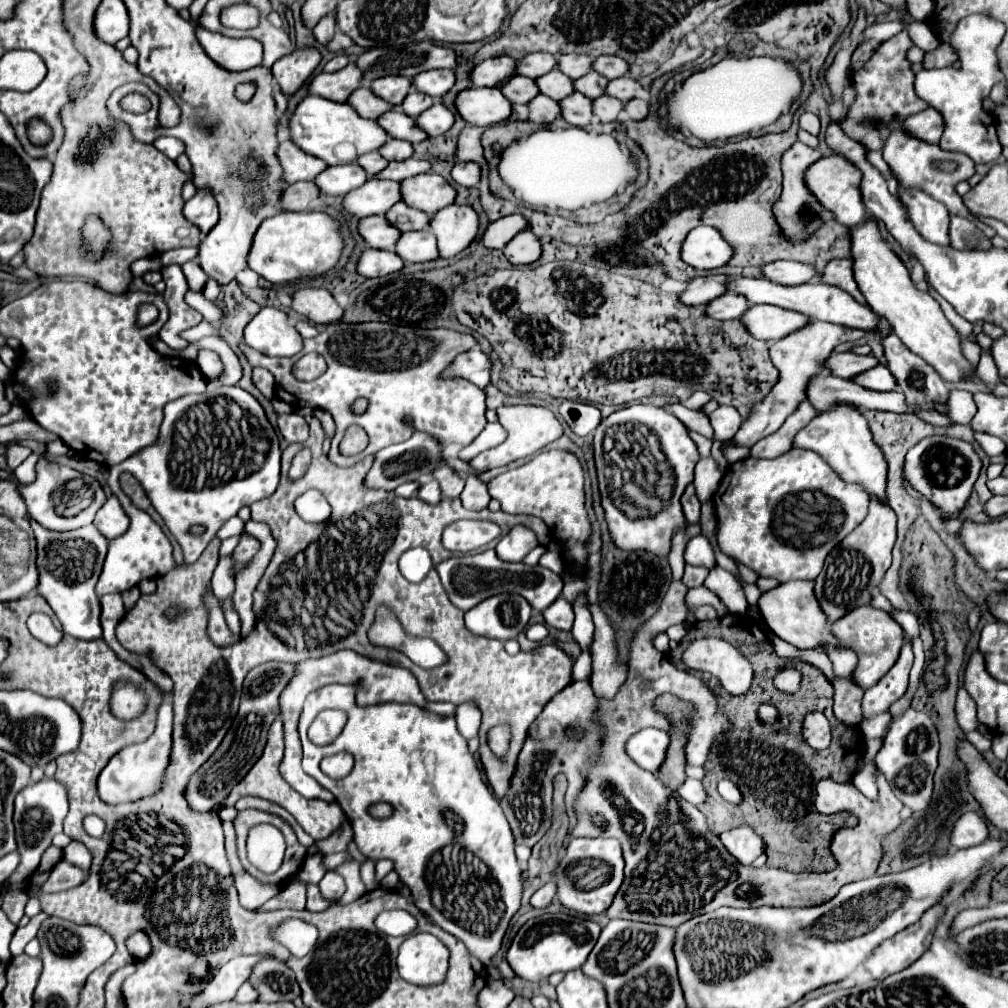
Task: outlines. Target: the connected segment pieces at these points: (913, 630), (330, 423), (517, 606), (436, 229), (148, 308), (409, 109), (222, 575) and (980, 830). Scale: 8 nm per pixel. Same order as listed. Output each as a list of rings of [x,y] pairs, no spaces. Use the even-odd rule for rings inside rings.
[[[894,609],[890,615],[896,619],[896,623],[898,623],[898,625],[902,625],[902,629],[906,631],[906,635],[908,635],[908,637],[918,635],[918,621],[916,621],[916,617],[914,617],[910,611]]]
[[[318,409],[316,413],[314,413],[314,417],[316,419],[320,419],[320,423],[322,423],[322,427],[324,427],[324,433],[326,433],[326,437],[334,437],[334,419],[332,419],[332,415],[328,413],[328,411],[322,411],[322,409]]]
[[[500,593],[468,609],[464,613],[464,621],[474,635],[508,641],[524,631],[530,619],[530,611],[532,609],[524,597]]]
[[[448,205],[430,221],[430,231],[436,233],[440,255],[450,259],[462,253],[478,235],[480,217],[470,205]]]
[[[142,305],[142,307],[140,307],[140,313],[138,313],[138,321],[140,321],[140,325],[148,325],[148,323],[152,323],[156,317],[158,317],[158,311],[156,311],[154,305]]]
[[[410,91],[408,97],[404,99],[404,103],[400,105],[400,109],[404,113],[408,113],[410,117],[418,117],[420,113],[424,113],[426,109],[430,109],[434,105],[434,99],[428,97],[426,93],[420,93],[420,91]]]
[[[232,555],[220,557],[212,577],[212,591],[220,601],[226,597],[232,597],[234,593],[234,567],[236,567],[236,561]]]
[[[964,813],[952,831],[952,845],[958,849],[980,845],[988,839],[988,823],[978,813]]]

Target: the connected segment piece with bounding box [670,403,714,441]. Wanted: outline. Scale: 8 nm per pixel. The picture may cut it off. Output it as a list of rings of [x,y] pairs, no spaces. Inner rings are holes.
[[[680,403],[672,405],[670,409],[672,409],[672,413],[674,413],[688,429],[694,429],[694,431],[702,433],[702,435],[713,441],[713,429],[710,427],[708,415],[706,415],[704,411],[692,411],[692,409],[688,409],[688,407],[680,405]]]

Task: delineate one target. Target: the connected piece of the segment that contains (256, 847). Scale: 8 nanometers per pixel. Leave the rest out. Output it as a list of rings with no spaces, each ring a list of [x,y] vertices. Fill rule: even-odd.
[[[256,825],[248,835],[248,859],[264,873],[274,873],[282,865],[284,837],[272,825]]]

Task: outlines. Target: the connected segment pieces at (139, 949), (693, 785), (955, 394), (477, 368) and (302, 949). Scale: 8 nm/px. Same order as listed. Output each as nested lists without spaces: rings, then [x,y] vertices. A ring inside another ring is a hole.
[[[136,931],[128,937],[126,945],[136,945],[136,959],[144,959],[150,953],[150,941],[144,931]]]
[[[686,779],[686,783],[678,789],[678,795],[690,803],[696,805],[698,799],[708,799],[704,787],[702,787],[702,781],[696,781],[696,779]]]
[[[952,389],[946,403],[938,405],[938,411],[944,413],[946,417],[950,417],[952,423],[960,423],[966,425],[972,421],[972,417],[976,415],[976,403],[974,403],[974,395],[970,391],[962,391],[962,389]]]
[[[478,347],[468,349],[460,353],[440,377],[460,377],[482,389],[490,383],[490,359]]]
[[[288,919],[276,927],[274,937],[284,947],[288,947],[288,951],[294,957],[304,957],[314,947],[314,943],[318,939],[318,929],[314,925],[300,921],[300,919],[292,919],[292,921]]]

